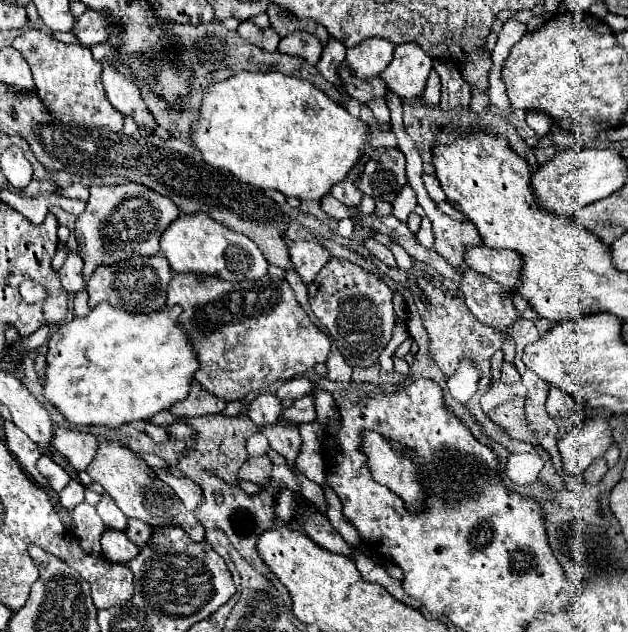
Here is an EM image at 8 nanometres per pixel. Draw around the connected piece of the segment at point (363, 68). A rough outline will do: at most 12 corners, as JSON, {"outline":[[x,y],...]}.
{"outline":[[368,38],[348,48],[346,60],[358,78],[378,76],[396,46]]}

